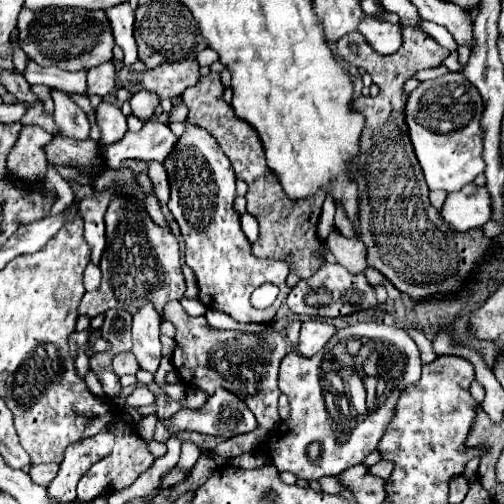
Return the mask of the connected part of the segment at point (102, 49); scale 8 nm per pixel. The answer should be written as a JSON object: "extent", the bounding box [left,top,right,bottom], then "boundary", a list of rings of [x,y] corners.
{"extent":[17,8,115,72],"boundary":[[[23,8],[17,28],[23,52],[39,66],[57,66],[67,72],[79,72],[113,58],[115,40],[103,10],[91,12],[83,8],[43,8],[43,12],[31,12],[29,8]]]}

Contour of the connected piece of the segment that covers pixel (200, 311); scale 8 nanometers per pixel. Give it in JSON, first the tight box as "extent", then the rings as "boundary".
{"extent":[180,298,207,316],"boundary":[[[182,298],[180,303],[190,316],[203,316],[207,311],[207,307],[199,299]]]}

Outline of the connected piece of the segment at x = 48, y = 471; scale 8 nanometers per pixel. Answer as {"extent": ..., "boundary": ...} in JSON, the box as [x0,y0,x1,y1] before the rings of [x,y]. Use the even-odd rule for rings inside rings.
{"extent":[29,464,59,486],"boundary":[[[39,464],[39,466],[31,466],[29,476],[31,480],[35,480],[35,484],[47,486],[57,476],[57,470],[59,470],[59,464]]]}

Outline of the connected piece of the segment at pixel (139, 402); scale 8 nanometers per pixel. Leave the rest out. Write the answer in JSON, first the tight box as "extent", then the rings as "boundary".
{"extent":[125,384,155,408],"boundary":[[[137,384],[135,392],[133,392],[133,394],[129,394],[129,396],[125,398],[125,404],[127,404],[127,406],[131,406],[131,408],[149,406],[149,404],[153,404],[153,402],[155,402],[153,392],[151,392],[147,386],[143,386],[143,384]]]}

